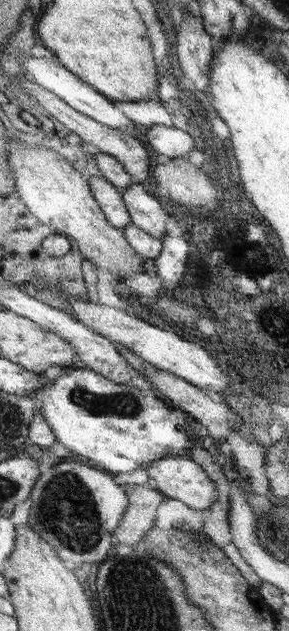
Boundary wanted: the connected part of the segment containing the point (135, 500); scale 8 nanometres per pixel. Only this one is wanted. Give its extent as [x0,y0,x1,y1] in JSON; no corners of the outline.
[114,485,166,547]

